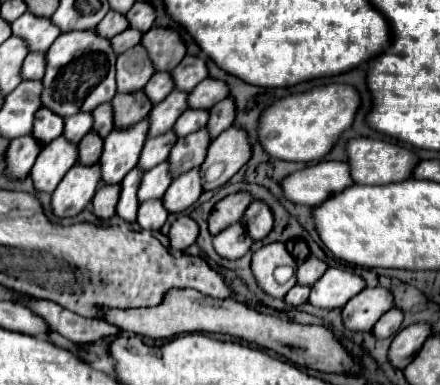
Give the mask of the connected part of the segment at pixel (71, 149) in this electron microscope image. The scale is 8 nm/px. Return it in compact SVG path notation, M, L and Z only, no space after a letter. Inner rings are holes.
M63 137L53 139L37 157L31 169L33 187L41 193L51 193L63 175L75 165L77 161L77 145L67 143Z

